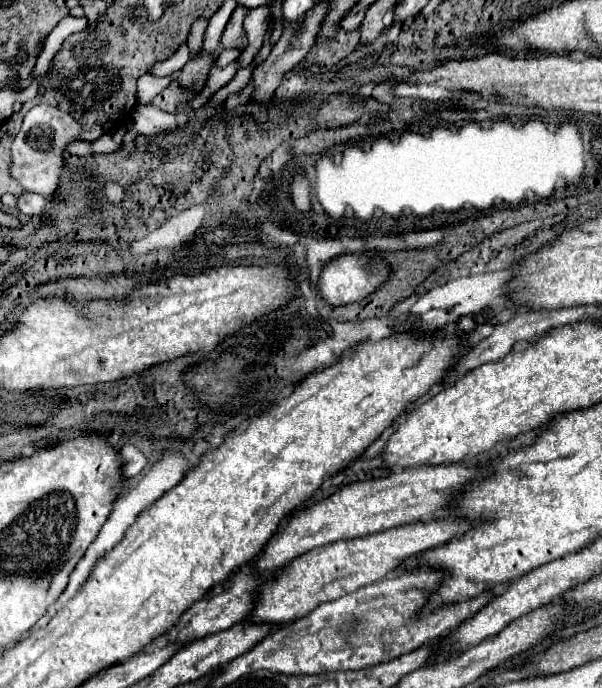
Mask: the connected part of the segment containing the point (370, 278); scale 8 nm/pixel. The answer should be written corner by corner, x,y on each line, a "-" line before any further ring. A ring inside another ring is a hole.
343,254
331,260
319,278
321,296
333,304
359,302
385,280
385,264
365,254

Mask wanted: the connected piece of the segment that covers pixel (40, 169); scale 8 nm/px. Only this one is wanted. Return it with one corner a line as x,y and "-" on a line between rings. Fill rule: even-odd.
37,104
33,106
19,130
19,134
13,140
13,168
11,174
21,182
21,186
29,192
37,192
43,196
51,196
61,186
61,176
67,166
67,146
83,134
83,126
71,118
67,112
49,106
49,104

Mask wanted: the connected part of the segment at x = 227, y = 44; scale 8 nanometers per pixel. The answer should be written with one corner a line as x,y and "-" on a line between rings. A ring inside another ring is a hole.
235,8
235,12
231,14
231,20
221,36
221,50
229,50
229,48
237,48
243,50
247,48
247,36
243,30
243,18
247,14
247,8

